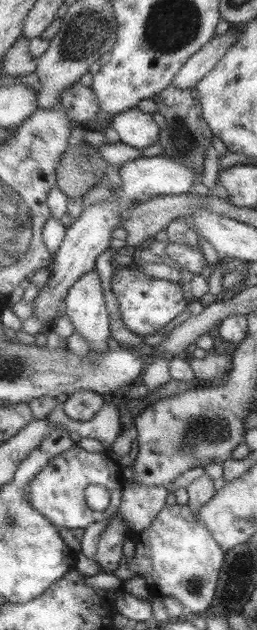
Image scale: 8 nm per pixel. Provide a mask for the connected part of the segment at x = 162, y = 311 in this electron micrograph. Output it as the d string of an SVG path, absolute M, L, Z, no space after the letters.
M116 266L115 271L111 289L118 299L123 323L128 331L138 336L156 335L168 322L182 314L190 303L186 292L178 284L142 275L133 266Z

